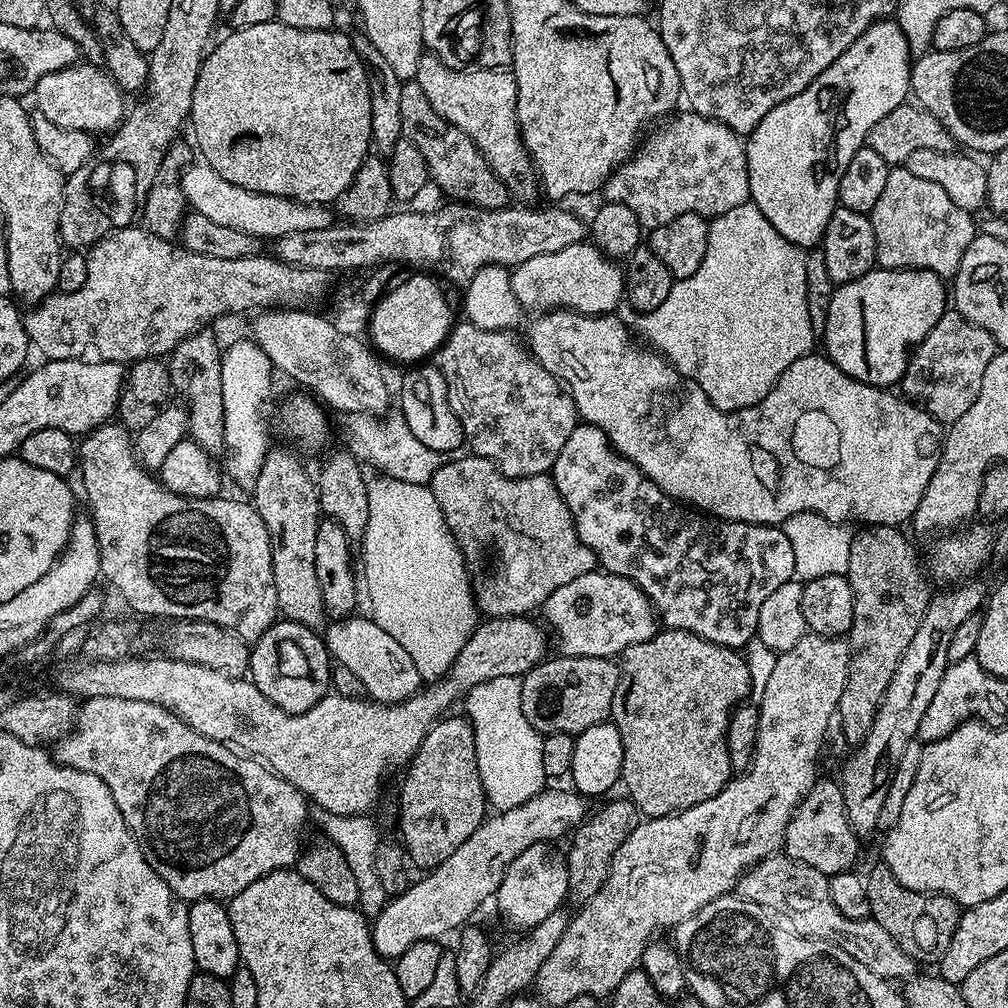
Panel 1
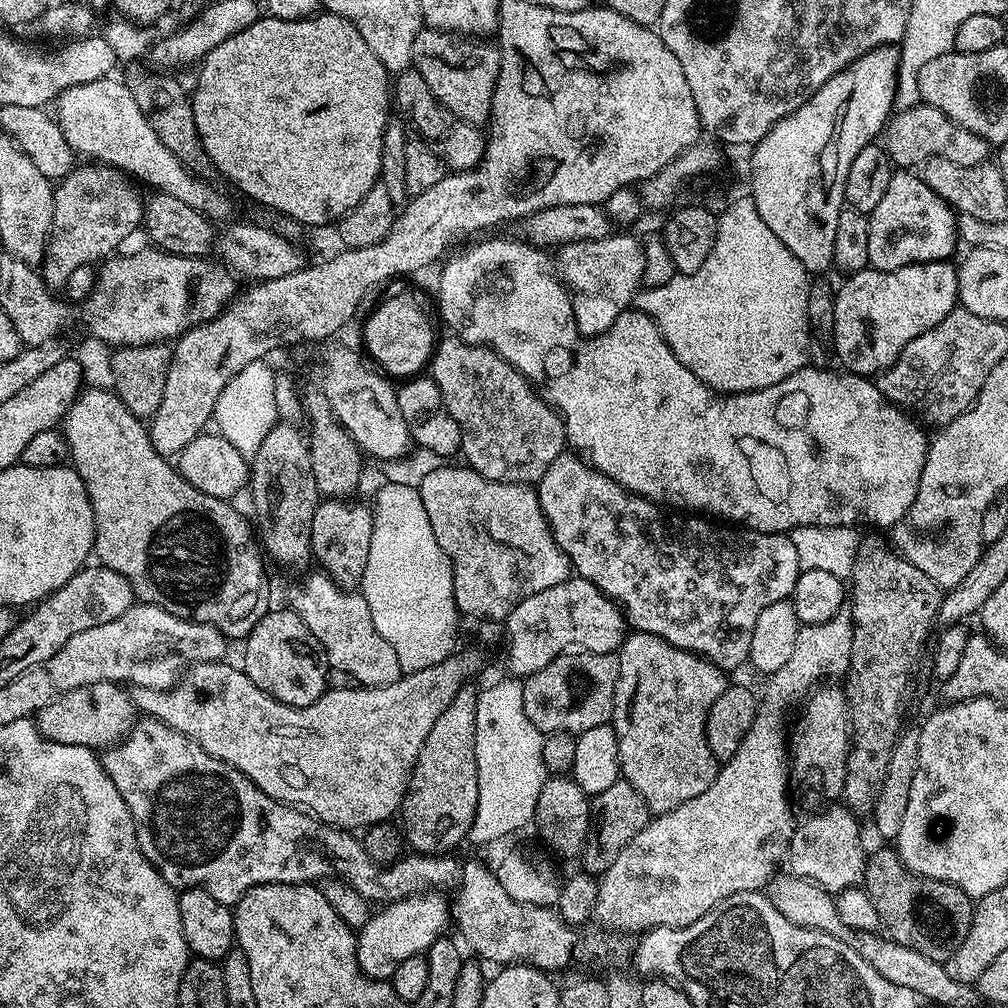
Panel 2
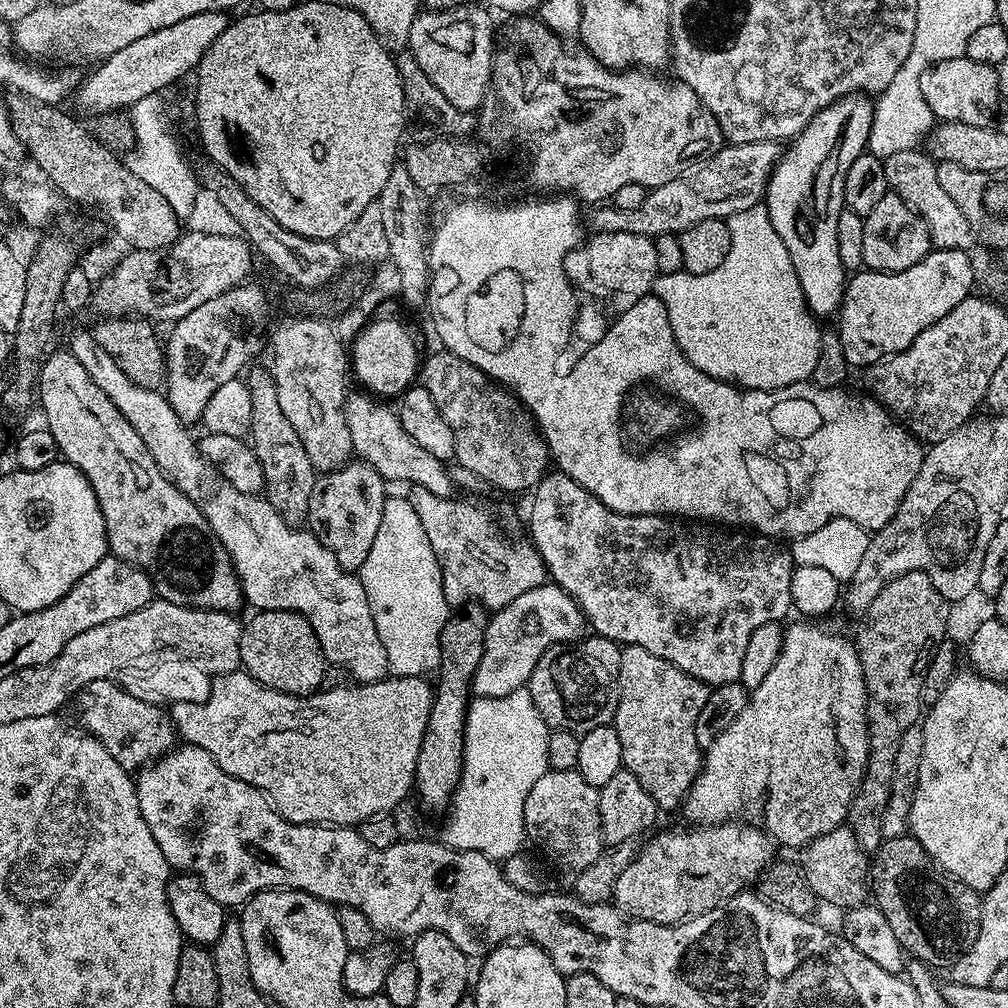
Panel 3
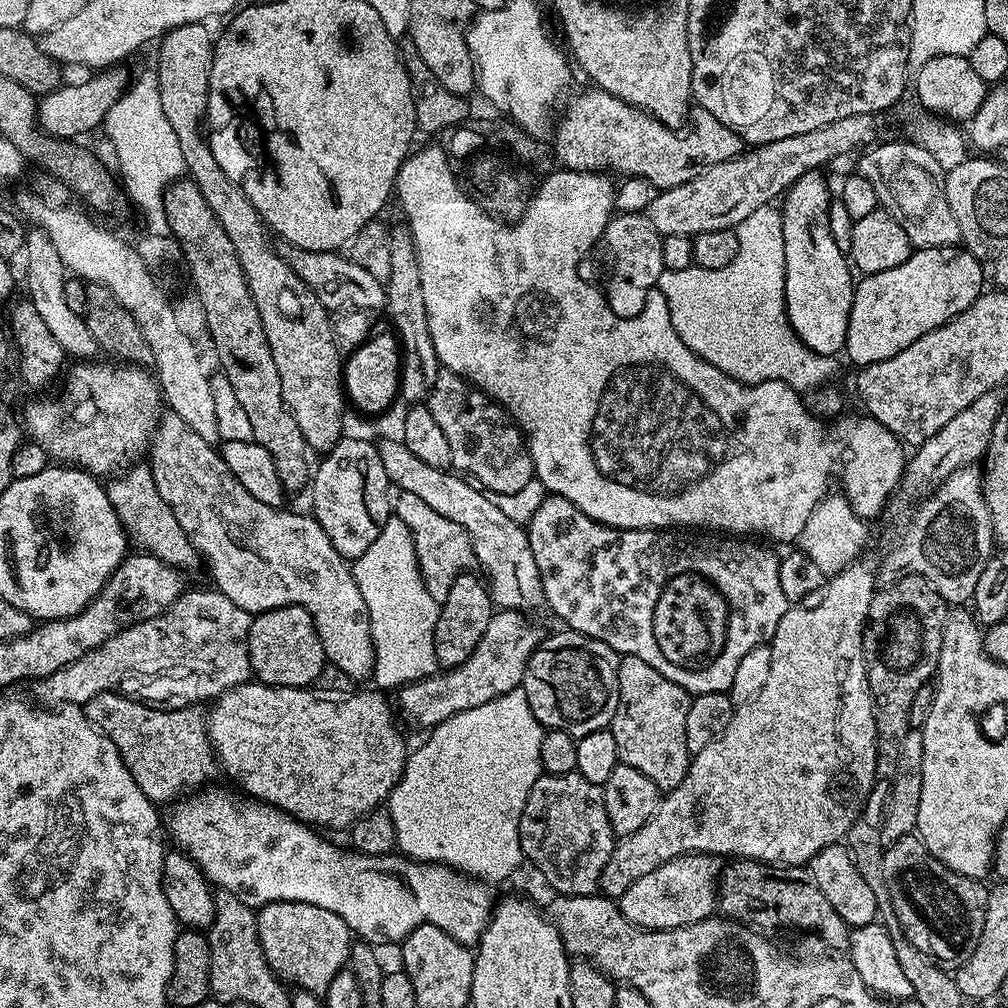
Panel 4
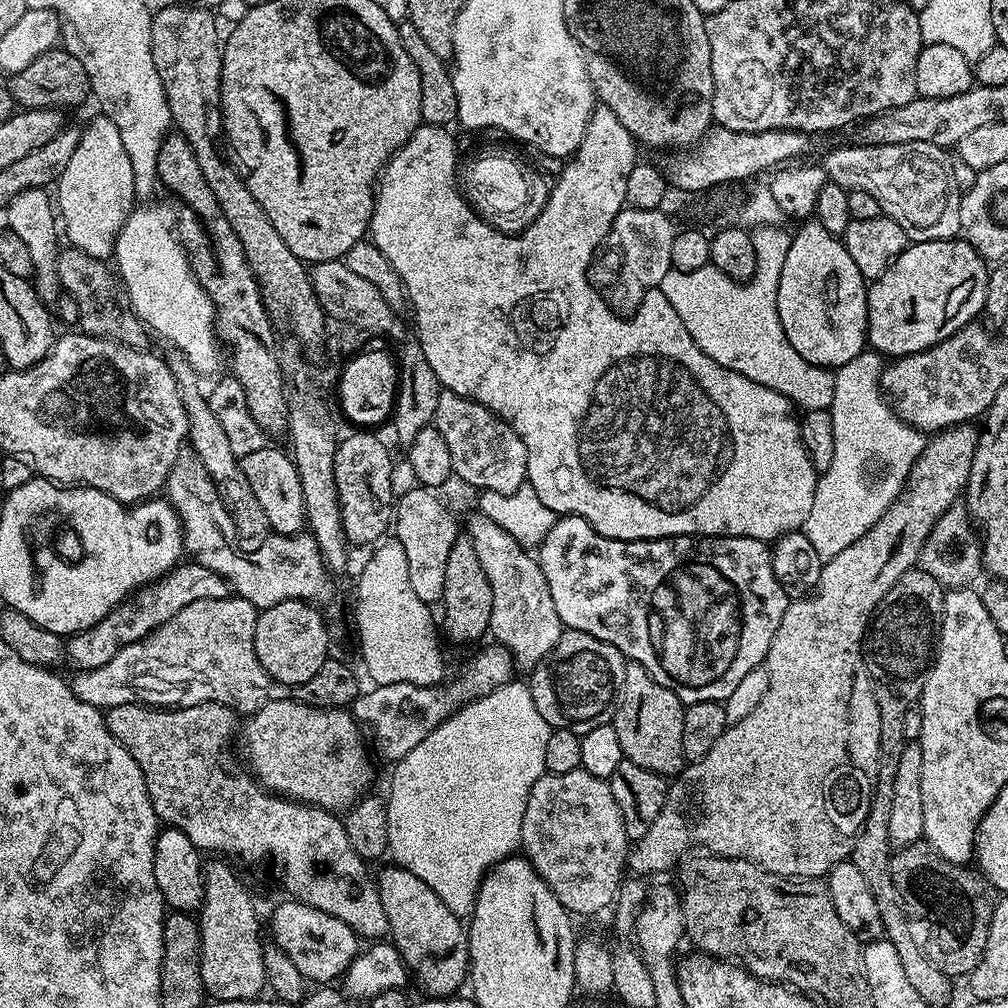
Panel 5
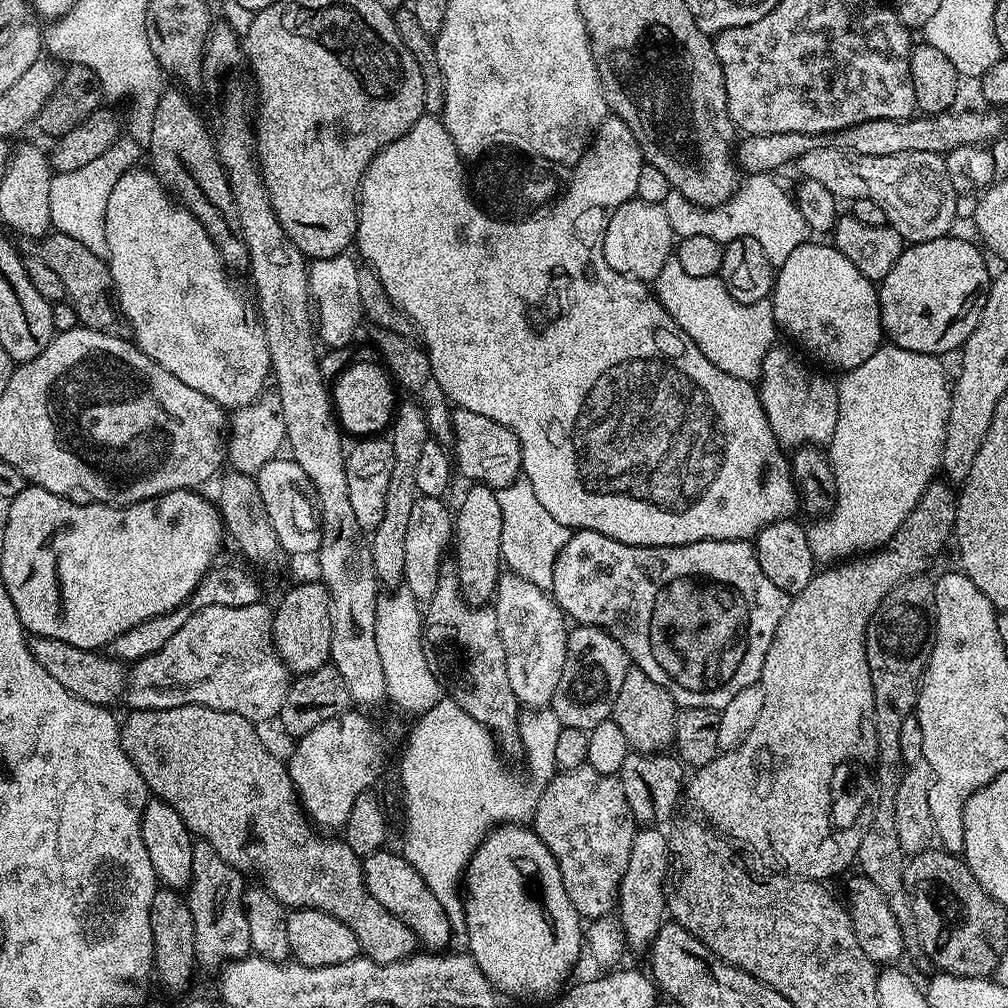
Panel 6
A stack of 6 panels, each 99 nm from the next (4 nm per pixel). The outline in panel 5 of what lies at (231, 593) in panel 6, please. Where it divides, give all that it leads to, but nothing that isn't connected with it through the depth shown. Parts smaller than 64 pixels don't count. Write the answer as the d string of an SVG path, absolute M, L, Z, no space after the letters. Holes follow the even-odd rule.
M181 562L171 568L165 576L136 589L117 608L110 610L110 614L106 614L102 622L67 637L64 656L73 664L73 669L82 672L89 672L98 666L106 666L106 662L110 662L120 650L146 638L158 626L170 622L170 618L174 618L178 610L186 610L190 602L198 602L206 598L229 598L229 596L228 583L221 576L206 570L206 566L201 564Z

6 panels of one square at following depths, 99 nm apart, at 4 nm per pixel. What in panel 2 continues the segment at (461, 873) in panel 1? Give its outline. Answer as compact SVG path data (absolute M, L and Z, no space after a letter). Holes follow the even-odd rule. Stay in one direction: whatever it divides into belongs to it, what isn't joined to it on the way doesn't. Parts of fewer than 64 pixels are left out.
M436 890L416 892L402 900L388 902L384 908L373 911L364 928L359 929L356 938L356 957L360 970L372 980L391 981L394 970L406 958L427 953L435 940L441 939L450 928L450 900Z

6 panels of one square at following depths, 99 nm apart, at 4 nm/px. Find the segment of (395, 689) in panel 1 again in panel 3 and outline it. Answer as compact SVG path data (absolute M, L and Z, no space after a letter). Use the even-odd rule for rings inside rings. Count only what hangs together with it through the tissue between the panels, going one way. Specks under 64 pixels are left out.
M91 331L74 333L69 338L66 348L74 358L78 358L78 362L82 362L86 374L90 374L90 378L94 378L94 384L105 391L110 400L118 406L118 410L130 422L130 426L138 430L142 442L146 442L146 450L150 450L154 462L158 462L168 480L174 482L174 486L178 486L178 490L182 490L182 494L186 494L186 498L190 498L190 502L194 502L198 510L202 510L211 535L230 554L232 565L236 568L236 577L240 580L240 588L244 591L245 601L249 605L252 603L253 609L262 612L282 610L305 616L318 638L320 649L324 651L325 661L329 665L343 668L353 681L373 684L376 680L385 679L389 675L386 646L382 646L382 638L378 638L378 630L370 614L370 602L366 598L366 590L359 575L338 566L338 558L334 558L334 554L330 554L330 550L326 550L326 546L318 542L314 533L303 527L287 524L263 495L242 494L238 486L226 482L224 475L200 452L197 437L188 433L191 432L189 425L182 423L178 414L174 414L174 406L170 406L167 395L155 388L138 386L138 382L130 382L130 378L126 378L126 373L118 366L118 362L114 362L114 358L110 358L110 354L106 354L106 350L98 346Z

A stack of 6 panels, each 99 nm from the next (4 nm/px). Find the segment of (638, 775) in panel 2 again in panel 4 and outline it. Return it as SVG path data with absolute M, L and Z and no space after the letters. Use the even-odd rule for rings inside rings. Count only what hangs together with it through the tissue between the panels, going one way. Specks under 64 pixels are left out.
M637 656L621 659L618 686L618 710L610 725L617 761L646 774L658 789L676 788L690 763L686 746L686 714L692 705L692 696L682 686L670 682L670 678L662 678L654 666L646 666L646 662ZM659 760L664 765L656 768Z

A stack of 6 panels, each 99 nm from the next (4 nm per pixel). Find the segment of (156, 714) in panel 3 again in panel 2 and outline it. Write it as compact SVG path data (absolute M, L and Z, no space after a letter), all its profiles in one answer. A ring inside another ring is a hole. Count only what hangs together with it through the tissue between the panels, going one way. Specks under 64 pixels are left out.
M110 680L66 690L66 694L54 698L54 702L42 706L42 710L36 713L36 728L47 740L62 742L66 746L107 750L119 744L138 719L138 709L131 695L123 690L119 683Z

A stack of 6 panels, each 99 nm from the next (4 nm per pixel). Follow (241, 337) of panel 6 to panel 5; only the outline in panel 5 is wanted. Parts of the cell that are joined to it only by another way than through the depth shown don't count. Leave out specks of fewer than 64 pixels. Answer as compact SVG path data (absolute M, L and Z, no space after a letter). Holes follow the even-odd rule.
M139 207L132 210L115 238L114 268L122 279L123 289L125 286L128 290L133 310L166 343L173 344L190 367L205 374L214 371L220 364L216 311L206 290L192 273L192 263L188 261L183 244L169 225L168 228L152 212Z

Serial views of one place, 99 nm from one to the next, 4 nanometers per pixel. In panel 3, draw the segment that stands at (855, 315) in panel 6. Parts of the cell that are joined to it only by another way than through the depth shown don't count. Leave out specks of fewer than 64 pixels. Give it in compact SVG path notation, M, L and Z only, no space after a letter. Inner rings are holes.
M853 94L838 98L823 108L783 149L764 191L762 203L770 214L770 222L774 222L774 230L778 230L778 238L782 238L782 242L786 242L786 250L790 250L794 274L798 274L808 309L817 318L835 317L844 303L846 269L842 266L842 258L838 258L838 218L845 211L846 170L850 170L850 162L854 162L854 158L866 151L872 125L872 105L873 101L867 95Z

